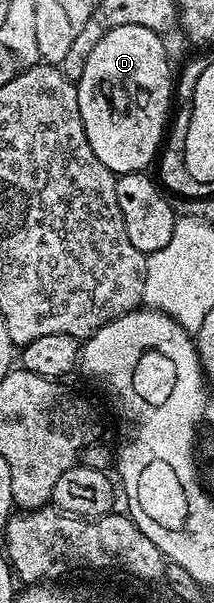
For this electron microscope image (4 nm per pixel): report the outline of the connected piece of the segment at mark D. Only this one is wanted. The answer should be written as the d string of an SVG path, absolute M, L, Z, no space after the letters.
M140 25L111 27L88 57L88 65L84 65L84 73L76 81L80 117L84 121L88 145L92 145L92 153L96 153L96 157L100 157L102 164L115 176L133 171L145 172L146 166L155 162L163 146L168 131L168 116L172 111L172 71L170 75L170 59L166 56L162 39L159 32Z

